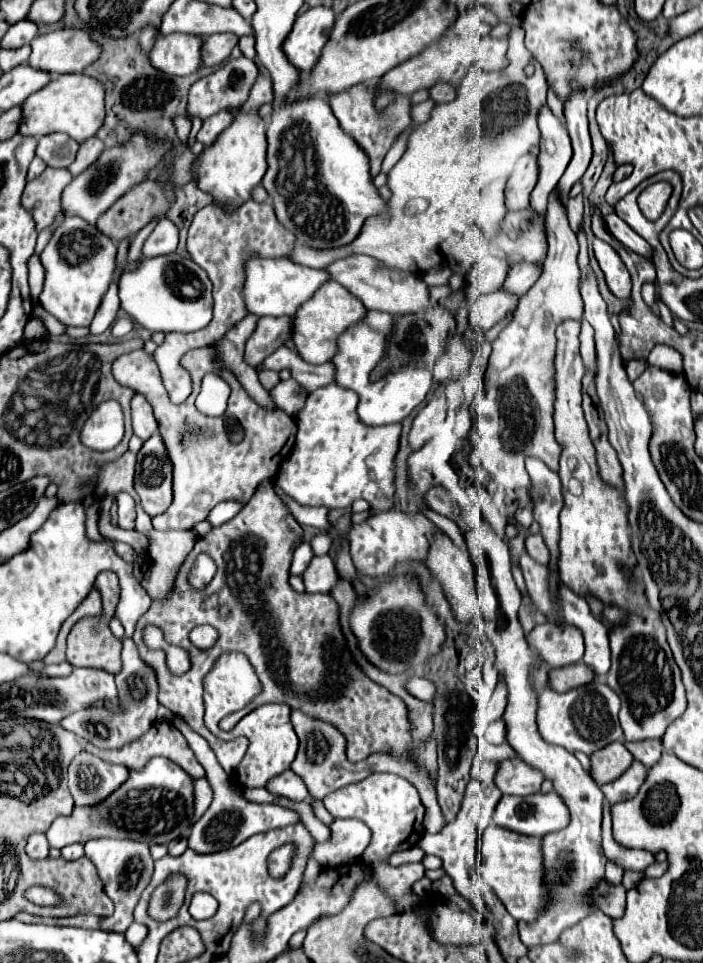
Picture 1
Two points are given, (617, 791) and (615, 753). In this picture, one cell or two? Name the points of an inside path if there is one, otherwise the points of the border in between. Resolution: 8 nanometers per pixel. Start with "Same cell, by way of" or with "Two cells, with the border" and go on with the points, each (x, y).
Two cells, with the border (600, 786), (615, 781), (615, 779), (623, 775), (623, 773), (634, 762)

